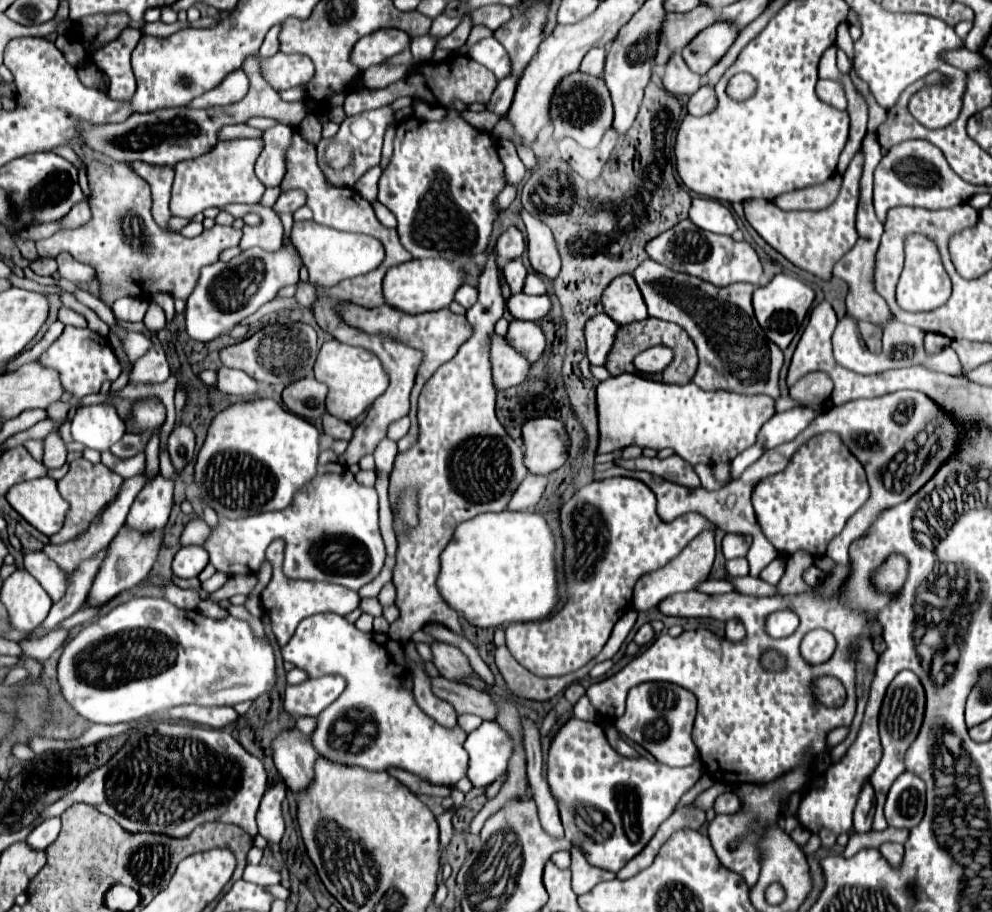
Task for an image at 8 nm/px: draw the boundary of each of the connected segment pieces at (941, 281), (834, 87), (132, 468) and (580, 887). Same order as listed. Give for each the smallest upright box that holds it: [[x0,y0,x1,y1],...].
[[897,235,951,311],[817,81,847,105],[101,450,145,479],[571,845,615,895]]

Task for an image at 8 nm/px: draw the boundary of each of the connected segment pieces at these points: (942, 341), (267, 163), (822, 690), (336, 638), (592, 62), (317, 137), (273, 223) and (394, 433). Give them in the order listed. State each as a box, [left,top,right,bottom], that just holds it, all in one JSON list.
[[925,333,949,353],[255,125,293,187],[813,677,845,707],[281,613,469,785],[579,49,607,75],[299,117,321,145],[223,205,283,251],[387,417,409,441]]

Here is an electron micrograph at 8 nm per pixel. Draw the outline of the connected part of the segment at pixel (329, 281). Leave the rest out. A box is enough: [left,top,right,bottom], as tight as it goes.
[291,220,385,287]

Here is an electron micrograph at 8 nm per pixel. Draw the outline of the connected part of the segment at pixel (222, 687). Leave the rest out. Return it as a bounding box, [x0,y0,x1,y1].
[57,597,277,725]

